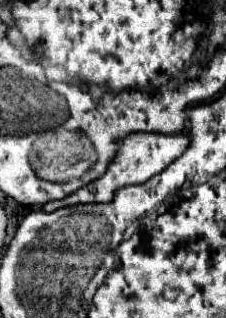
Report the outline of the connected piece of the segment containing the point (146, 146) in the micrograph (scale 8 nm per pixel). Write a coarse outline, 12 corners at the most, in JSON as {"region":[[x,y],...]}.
{"region":[[131,134],[85,188],[47,202],[45,212],[111,202],[143,184],[189,146],[185,134]]}

